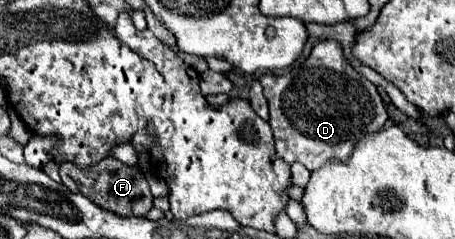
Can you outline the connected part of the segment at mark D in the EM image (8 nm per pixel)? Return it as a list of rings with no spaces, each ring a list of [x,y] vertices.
[[[326,39],[314,45],[310,57],[300,69],[288,71],[284,75],[262,75],[260,79],[268,105],[270,105],[270,127],[276,141],[276,153],[286,163],[302,163],[306,169],[314,171],[322,167],[328,159],[346,159],[352,153],[354,141],[366,133],[380,131],[388,119],[384,101],[374,83],[360,75],[344,57],[342,45],[334,39]]]

